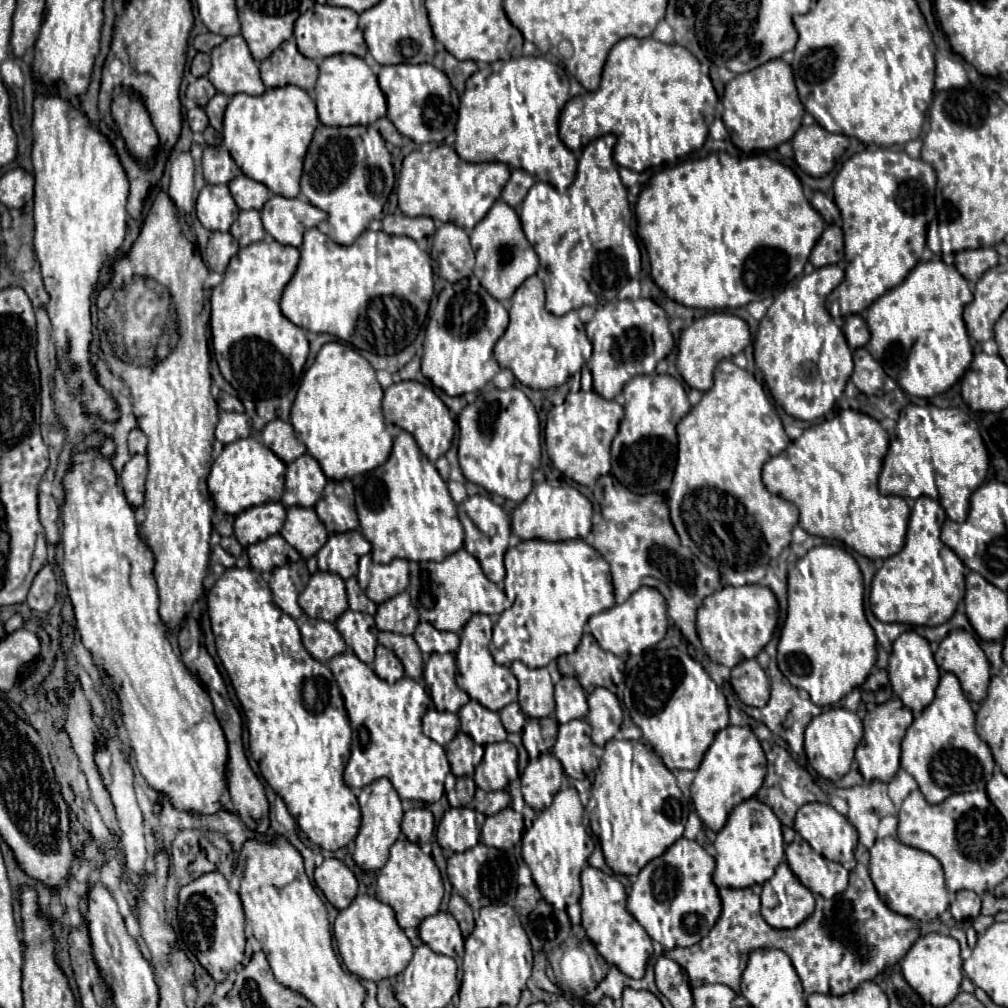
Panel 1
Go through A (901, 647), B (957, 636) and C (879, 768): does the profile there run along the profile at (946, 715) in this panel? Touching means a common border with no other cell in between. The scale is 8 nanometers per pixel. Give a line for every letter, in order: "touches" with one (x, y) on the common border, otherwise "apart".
A: touches (932, 698)
B: touches (959, 683)
C: touches (901, 741)

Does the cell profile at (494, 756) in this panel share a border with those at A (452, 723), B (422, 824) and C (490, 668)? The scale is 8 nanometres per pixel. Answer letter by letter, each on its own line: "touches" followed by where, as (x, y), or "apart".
A: apart
B: apart
C: apart

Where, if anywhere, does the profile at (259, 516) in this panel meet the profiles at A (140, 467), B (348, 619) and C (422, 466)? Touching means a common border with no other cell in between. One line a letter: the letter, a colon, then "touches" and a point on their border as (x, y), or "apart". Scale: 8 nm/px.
A: apart
B: apart
C: apart

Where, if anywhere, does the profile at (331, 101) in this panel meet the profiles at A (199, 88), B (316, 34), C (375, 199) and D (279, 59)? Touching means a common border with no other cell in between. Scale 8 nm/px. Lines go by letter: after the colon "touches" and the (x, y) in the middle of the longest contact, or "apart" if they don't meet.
A: apart
B: touches (341, 53)
C: touches (345, 126)
D: touches (317, 76)

